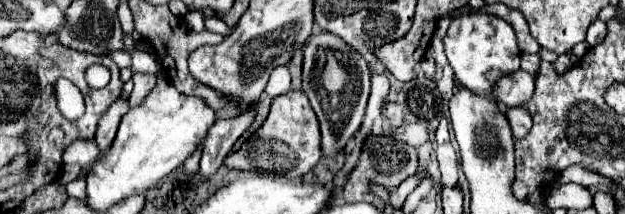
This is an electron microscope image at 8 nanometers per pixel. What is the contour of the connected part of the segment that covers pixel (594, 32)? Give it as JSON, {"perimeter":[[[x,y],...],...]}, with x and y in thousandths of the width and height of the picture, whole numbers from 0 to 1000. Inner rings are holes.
{"perimeter":[[[952,93],[946,121],[942,121],[942,150],[939,150],[939,196],[946,206],[946,215],[955,215],[965,178],[968,178],[968,150],[971,140],[971,121],[968,121],[968,103],[965,93]],[[965,140],[965,150],[962,150]]]}

